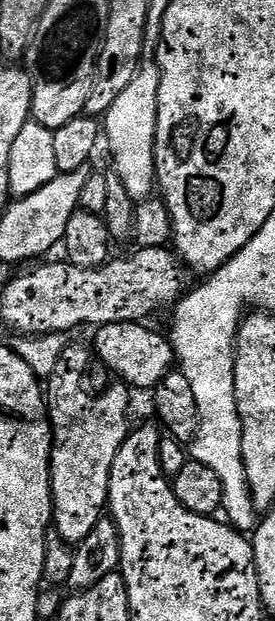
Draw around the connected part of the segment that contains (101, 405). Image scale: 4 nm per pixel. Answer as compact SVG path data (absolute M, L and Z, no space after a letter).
M66 344L55 371L47 378L49 422L53 425L53 450L49 460L53 492L52 528L56 536L74 547L83 539L87 539L95 523L99 523L99 519L106 516L111 467L115 463L115 455L121 453L123 443L131 432L129 417L125 414L129 409L130 390L124 384L113 383L104 391L90 391L87 388L87 374L91 364L91 353L86 346L85 349L81 345Z

